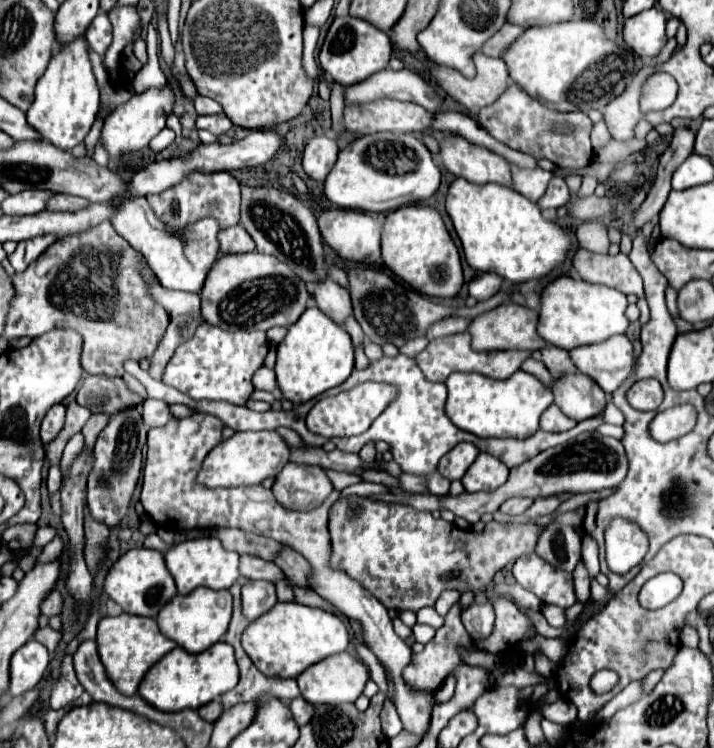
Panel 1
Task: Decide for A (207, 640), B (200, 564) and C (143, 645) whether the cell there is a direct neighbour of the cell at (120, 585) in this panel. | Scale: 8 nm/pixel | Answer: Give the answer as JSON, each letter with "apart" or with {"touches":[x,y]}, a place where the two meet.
{"A":{"touches":[165,605]},"B":{"touches":[170,573]},"C":{"touches":[139,616]}}

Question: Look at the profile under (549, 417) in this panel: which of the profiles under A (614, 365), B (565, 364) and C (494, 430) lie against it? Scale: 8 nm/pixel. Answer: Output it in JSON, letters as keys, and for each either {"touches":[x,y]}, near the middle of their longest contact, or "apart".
{"A":"apart","B":"apart","C":{"touches":[542,414]}}

